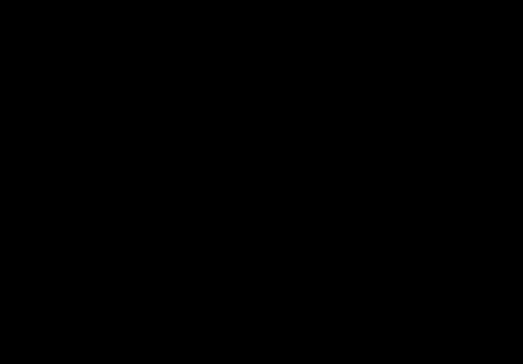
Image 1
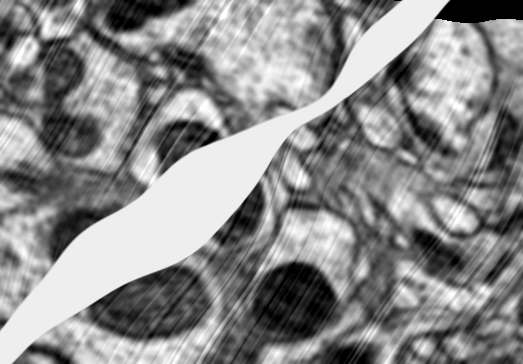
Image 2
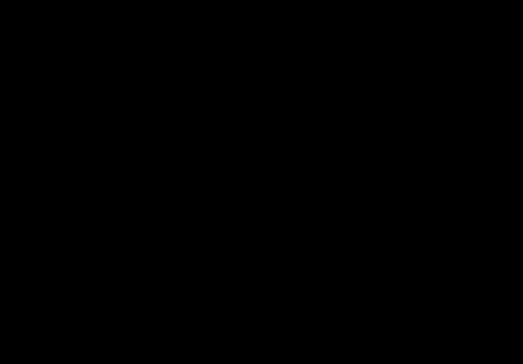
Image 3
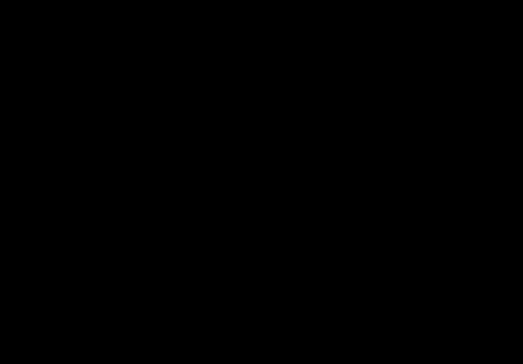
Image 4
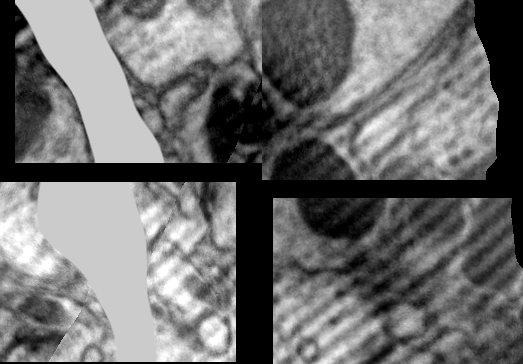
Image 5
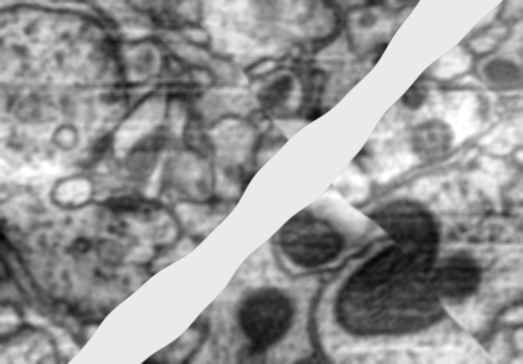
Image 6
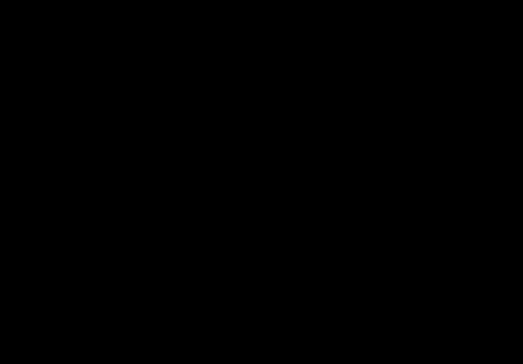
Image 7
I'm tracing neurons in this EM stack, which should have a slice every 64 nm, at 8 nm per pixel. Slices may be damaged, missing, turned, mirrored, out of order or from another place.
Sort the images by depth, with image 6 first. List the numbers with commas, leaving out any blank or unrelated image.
6, 5, 2

